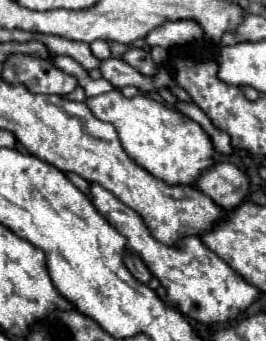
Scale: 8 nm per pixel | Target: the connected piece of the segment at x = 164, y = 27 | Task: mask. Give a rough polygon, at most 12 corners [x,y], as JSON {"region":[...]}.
{"region":[[193,19],[165,21],[145,37],[165,49],[203,39]]}

